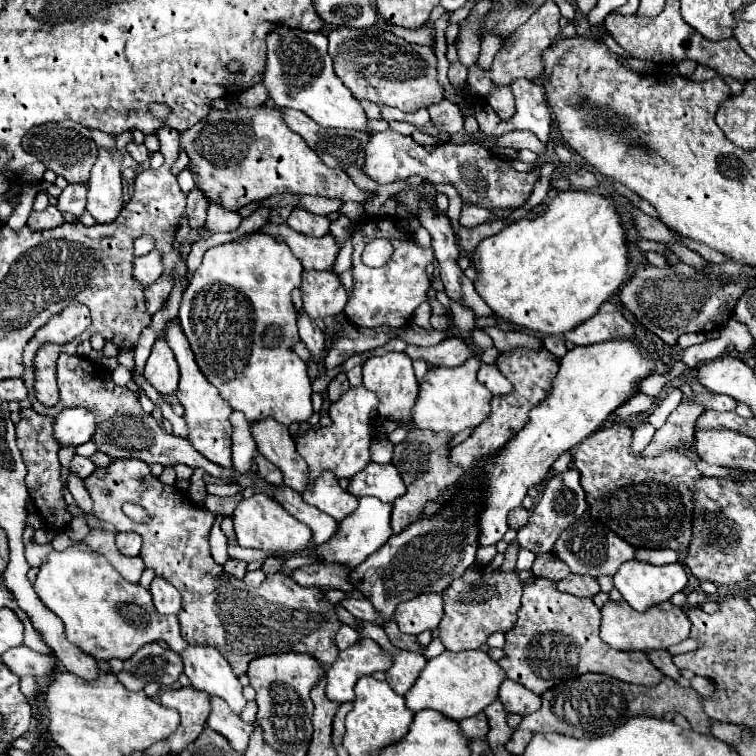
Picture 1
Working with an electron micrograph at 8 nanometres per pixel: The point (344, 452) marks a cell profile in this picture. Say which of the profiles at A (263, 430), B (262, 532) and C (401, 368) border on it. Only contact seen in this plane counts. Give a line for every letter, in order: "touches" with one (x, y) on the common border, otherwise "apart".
A: touches (304, 461)
B: apart
C: touches (374, 393)

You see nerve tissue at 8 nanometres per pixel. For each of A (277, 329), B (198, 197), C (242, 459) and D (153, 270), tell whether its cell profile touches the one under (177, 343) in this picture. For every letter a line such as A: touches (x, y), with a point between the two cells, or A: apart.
A: touches (200, 369)
B: apart
C: touches (231, 438)
D: apart

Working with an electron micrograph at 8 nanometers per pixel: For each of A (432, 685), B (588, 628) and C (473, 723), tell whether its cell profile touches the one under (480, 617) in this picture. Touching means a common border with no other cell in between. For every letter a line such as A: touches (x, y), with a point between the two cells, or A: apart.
A: touches (461, 649)
B: touches (517, 611)
C: apart

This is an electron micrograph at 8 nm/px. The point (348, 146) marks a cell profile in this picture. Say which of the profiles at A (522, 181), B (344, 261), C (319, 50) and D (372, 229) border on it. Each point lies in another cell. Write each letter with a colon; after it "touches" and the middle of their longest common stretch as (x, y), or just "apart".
A: touches (367, 143)
B: apart
C: touches (323, 125)
D: apart

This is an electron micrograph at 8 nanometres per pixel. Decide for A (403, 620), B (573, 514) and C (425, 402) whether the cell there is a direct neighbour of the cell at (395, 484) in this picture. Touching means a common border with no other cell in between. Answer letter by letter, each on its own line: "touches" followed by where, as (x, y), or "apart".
A: apart
B: apart
C: apart

